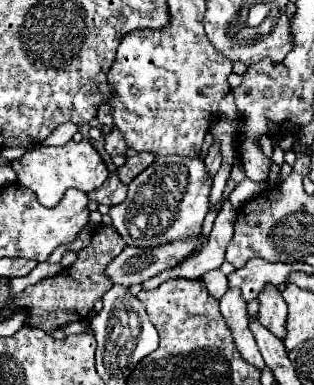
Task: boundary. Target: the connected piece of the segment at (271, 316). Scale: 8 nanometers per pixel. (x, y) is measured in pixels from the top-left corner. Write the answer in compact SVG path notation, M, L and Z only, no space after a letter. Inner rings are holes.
M267 286L267 290L259 296L259 322L279 340L285 338L285 322L287 322L287 304L281 298L281 292L275 286Z

